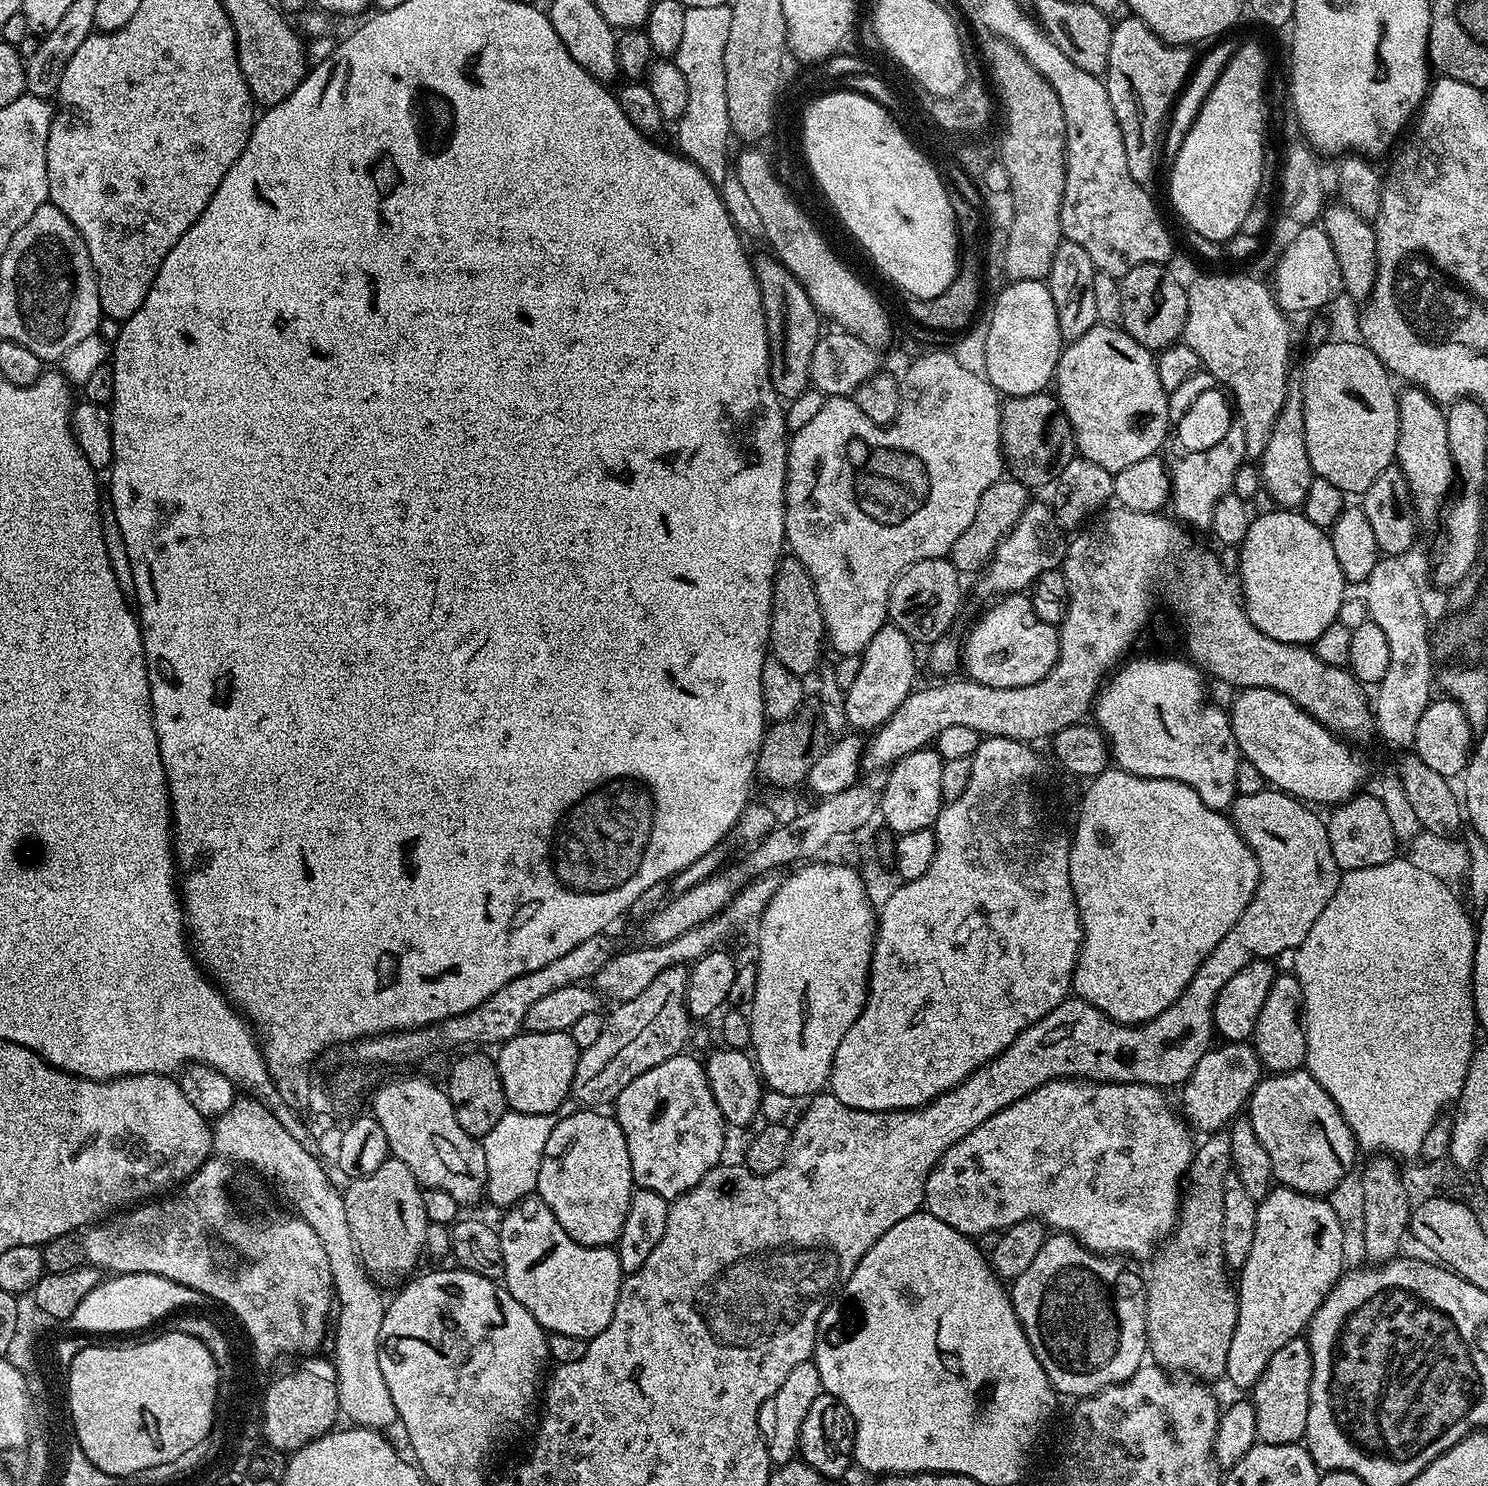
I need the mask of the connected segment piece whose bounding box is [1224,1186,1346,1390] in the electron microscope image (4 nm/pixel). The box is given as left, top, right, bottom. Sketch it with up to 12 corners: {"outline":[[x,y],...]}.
{"outline":[[1273,1187],[1224,1376],[1251,1390],[1346,1271],[1331,1199]]}

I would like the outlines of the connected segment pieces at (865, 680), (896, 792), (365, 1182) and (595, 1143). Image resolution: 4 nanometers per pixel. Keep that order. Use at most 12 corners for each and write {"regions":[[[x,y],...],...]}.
{"regions":[[[891,622],[870,638],[845,691],[871,733],[917,683],[914,641]],[[932,746],[891,765],[879,815],[892,834],[935,825],[944,761]],[[396,1157],[345,1187],[360,1261],[375,1279],[423,1255],[423,1189]],[[579,1110],[534,1191],[562,1230],[615,1245],[634,1191],[620,1123]]]}

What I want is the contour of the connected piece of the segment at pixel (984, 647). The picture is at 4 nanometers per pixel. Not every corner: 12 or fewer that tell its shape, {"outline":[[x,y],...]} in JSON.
{"outline":[[1008,594],[962,640],[967,679],[1030,686],[1056,665],[1057,625]]}

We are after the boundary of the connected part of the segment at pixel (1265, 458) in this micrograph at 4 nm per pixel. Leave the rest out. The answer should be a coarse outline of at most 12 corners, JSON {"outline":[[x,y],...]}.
{"outline":[[1289,387],[1258,467],[1279,507],[1303,505],[1314,473],[1304,392]]}

